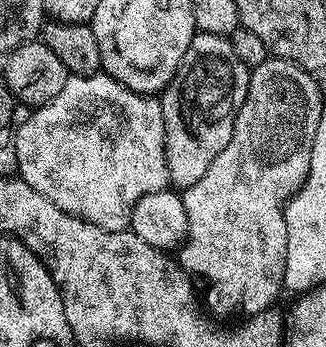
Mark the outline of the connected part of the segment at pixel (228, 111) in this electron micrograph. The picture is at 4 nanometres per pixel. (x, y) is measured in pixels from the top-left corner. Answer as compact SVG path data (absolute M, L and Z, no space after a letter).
M196 32L173 80L161 94L167 180L172 187L185 191L197 184L209 164L217 160L217 152L229 144L235 111L245 100L250 79L251 70L237 60L228 39Z

